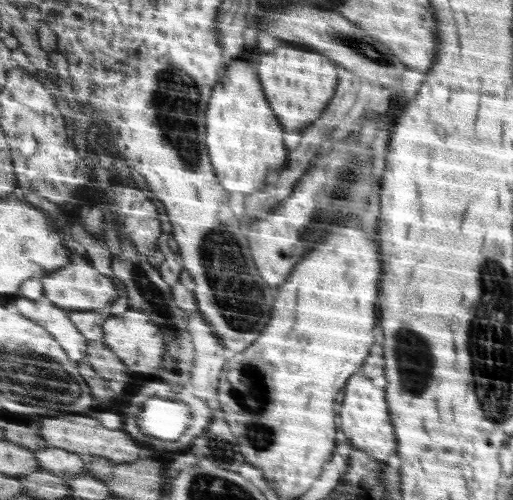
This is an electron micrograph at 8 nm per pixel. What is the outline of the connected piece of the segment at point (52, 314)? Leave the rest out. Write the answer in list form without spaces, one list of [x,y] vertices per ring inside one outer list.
[[[20,299],[16,301],[16,305],[22,315],[48,327],[48,331],[52,331],[52,335],[56,335],[56,339],[64,343],[64,349],[74,361],[82,361],[88,355],[88,337],[70,319],[70,311],[58,307],[50,299]]]

